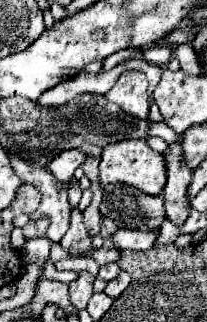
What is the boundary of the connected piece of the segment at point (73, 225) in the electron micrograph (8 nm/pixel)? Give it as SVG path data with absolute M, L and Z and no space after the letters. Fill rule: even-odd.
M78 206L72 208L70 228L64 234L64 238L60 240L60 244L62 244L62 248L70 250L70 256L82 256L82 254L92 250L90 236L88 236L86 226L84 226L84 216L82 216L82 210Z

